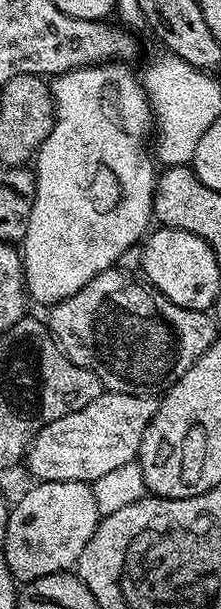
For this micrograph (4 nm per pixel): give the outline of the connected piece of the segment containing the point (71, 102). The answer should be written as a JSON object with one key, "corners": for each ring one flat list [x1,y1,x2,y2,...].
{"corners":[[109,63,107,65,84,65,80,69,71,69,69,73,61,73,51,82,52,101,56,105,56,122,46,135,46,139,36,151,34,158,34,188,32,191,32,210,28,226,24,232,22,242,22,260,24,262,24,288,27,296,32,297,43,307,51,307,62,299,72,297,90,279,94,279,102,271,113,268,116,260,126,251,126,247,137,244,145,236,144,224,153,220,152,200,156,190,158,176,157,166,151,152,144,153,144,132,153,128,152,108,148,103,148,97,141,88,141,78,131,73,129,66,124,63]]}

